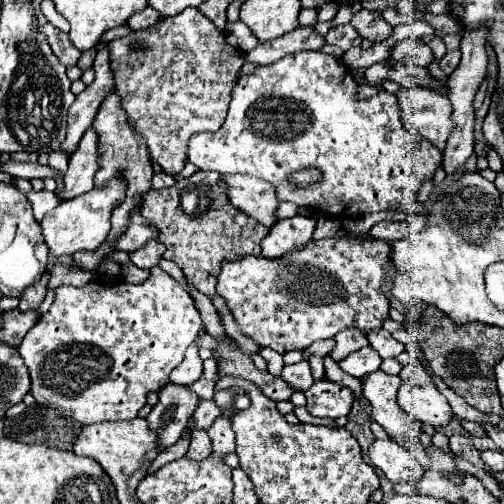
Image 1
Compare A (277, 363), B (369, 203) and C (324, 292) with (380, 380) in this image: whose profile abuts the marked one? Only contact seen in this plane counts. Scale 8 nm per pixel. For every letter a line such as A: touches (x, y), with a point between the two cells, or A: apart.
A: apart
B: apart
C: apart

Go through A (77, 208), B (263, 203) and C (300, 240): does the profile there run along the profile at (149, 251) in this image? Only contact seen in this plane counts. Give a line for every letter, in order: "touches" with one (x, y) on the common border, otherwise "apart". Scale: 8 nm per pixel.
A: apart
B: apart
C: apart

